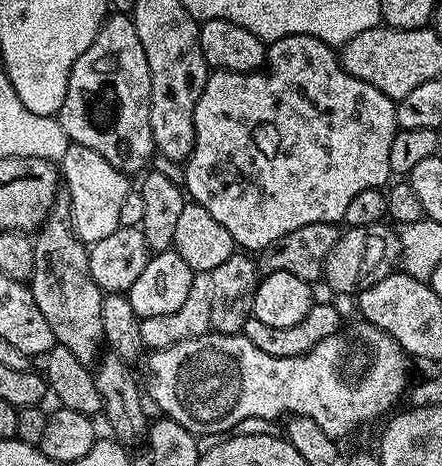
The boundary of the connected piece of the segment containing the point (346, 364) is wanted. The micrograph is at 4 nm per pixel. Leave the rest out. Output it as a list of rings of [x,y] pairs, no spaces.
[[[364,319],[358,322],[358,325],[346,324],[336,333],[327,335],[327,339],[315,343],[311,351],[294,357],[267,355],[267,351],[259,351],[259,347],[255,347],[251,339],[235,333],[210,331],[198,337],[183,339],[166,349],[152,350],[144,358],[143,389],[148,400],[153,400],[164,416],[187,427],[187,431],[195,435],[225,435],[236,430],[243,419],[258,417],[276,422],[277,417],[292,415],[311,419],[312,422],[319,423],[319,427],[323,427],[328,437],[342,439],[352,429],[359,428],[364,421],[369,421],[380,413],[388,414],[394,408],[392,405],[400,397],[402,400],[406,396],[411,385],[411,361],[405,350],[379,327]]]

